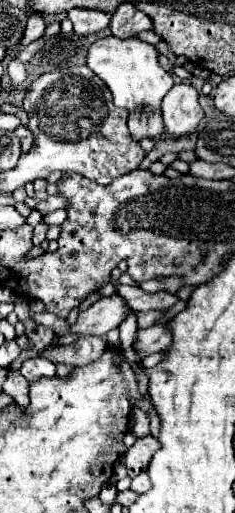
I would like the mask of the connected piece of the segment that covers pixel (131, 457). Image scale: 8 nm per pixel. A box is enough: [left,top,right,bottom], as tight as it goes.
[123,434,159,478]

